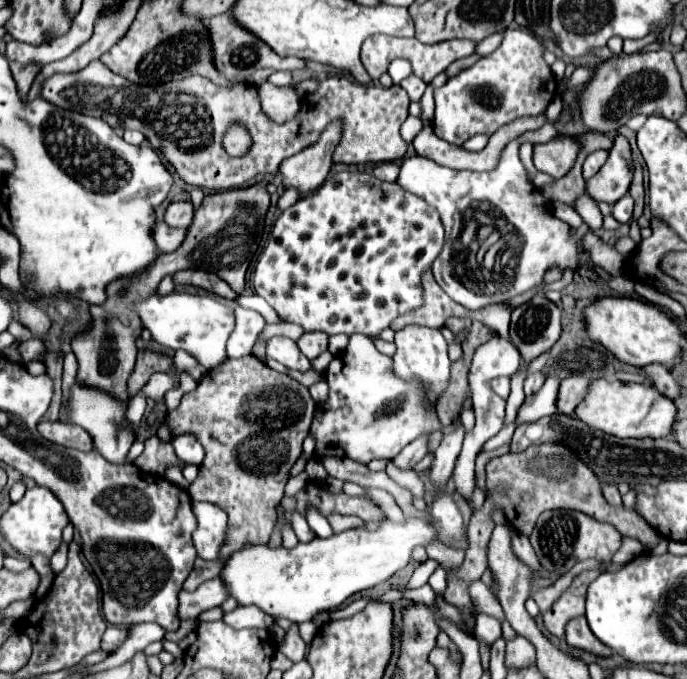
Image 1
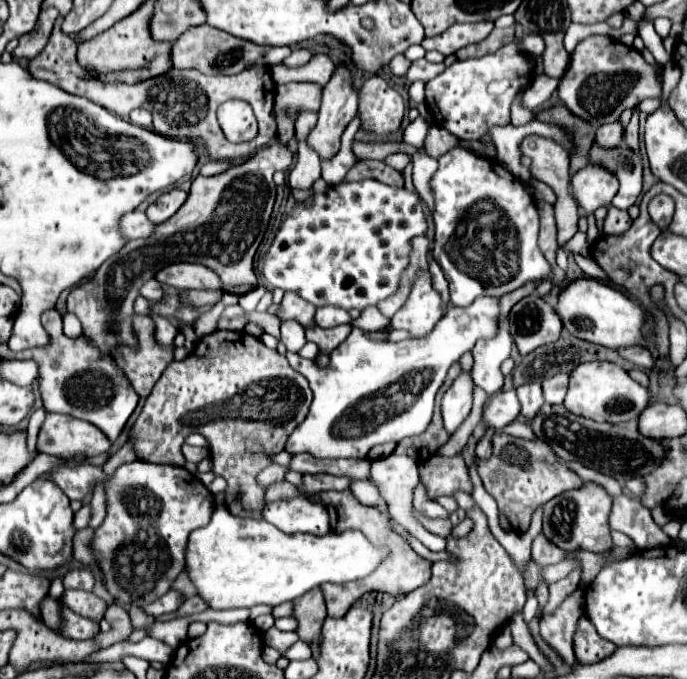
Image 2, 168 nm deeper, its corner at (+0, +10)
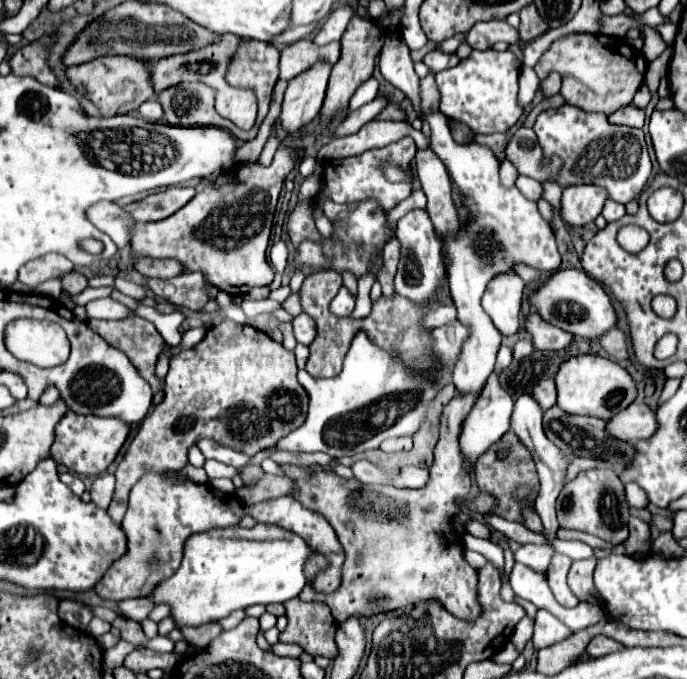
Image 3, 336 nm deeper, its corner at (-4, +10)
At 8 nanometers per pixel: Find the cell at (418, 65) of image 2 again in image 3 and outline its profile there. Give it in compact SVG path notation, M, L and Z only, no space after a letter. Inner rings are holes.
M433 50L433 52L429 52L425 58L423 58L423 62L433 70L433 72L441 72L441 70L445 70L445 68L453 68L453 66L457 66L459 64L459 56L457 54L445 54L445 52L441 52L441 50Z

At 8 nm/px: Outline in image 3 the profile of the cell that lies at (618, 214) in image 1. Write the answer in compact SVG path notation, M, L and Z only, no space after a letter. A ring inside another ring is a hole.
M563 104L555 110L545 110L535 122L535 133L543 150L544 160L554 154L563 160L561 174L551 182L565 186L595 184L607 190L607 196L619 204L635 200L651 176L651 160L647 154L645 134L641 128L615 126L607 122L607 114L579 110Z

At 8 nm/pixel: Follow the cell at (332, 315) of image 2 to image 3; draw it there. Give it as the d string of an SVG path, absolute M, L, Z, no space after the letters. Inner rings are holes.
M343 286L335 296L335 300L331 302L331 312L337 316L351 316L353 308L355 308L355 296Z

